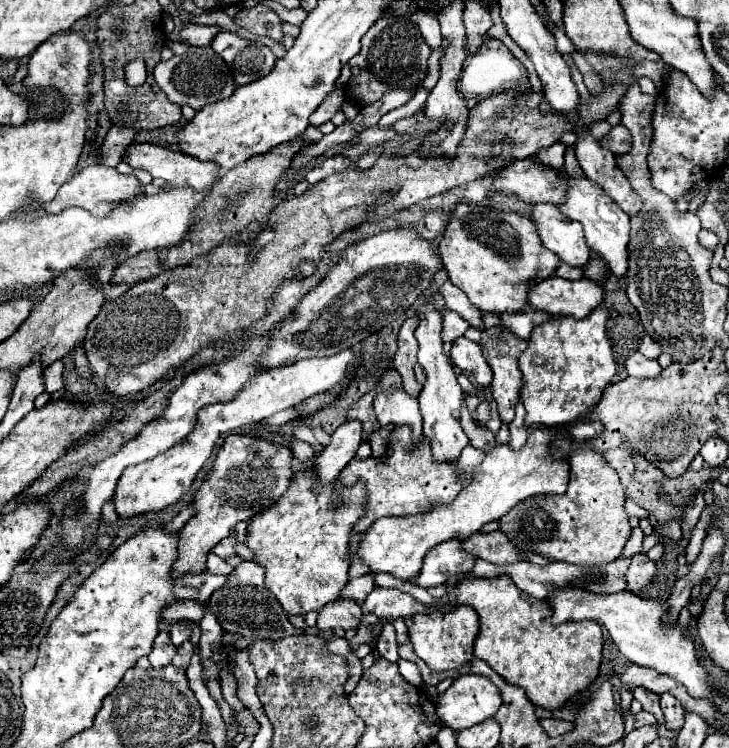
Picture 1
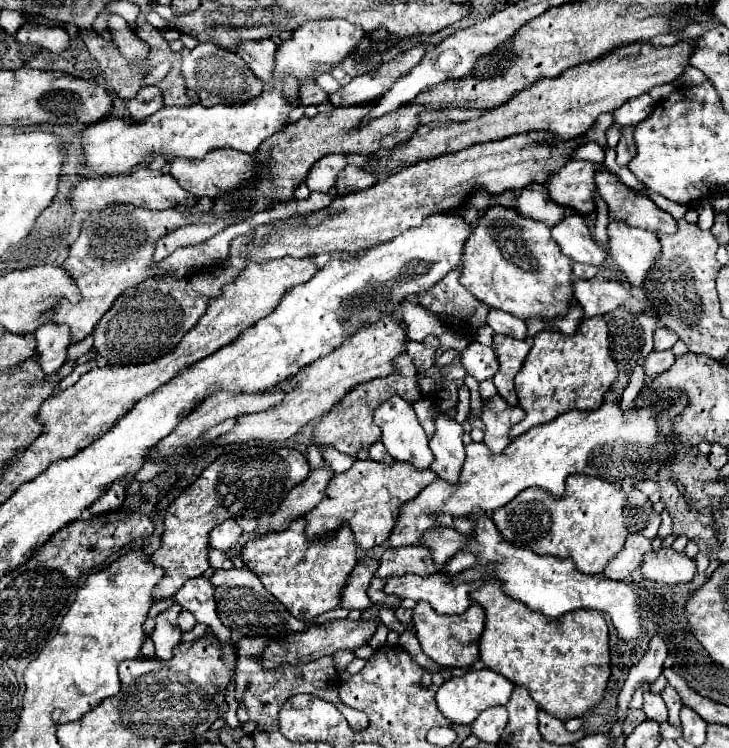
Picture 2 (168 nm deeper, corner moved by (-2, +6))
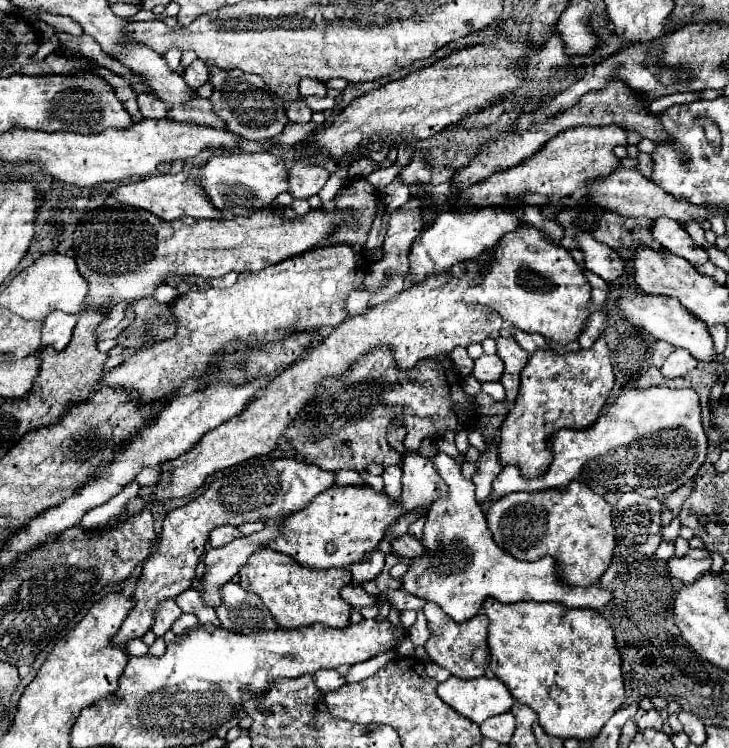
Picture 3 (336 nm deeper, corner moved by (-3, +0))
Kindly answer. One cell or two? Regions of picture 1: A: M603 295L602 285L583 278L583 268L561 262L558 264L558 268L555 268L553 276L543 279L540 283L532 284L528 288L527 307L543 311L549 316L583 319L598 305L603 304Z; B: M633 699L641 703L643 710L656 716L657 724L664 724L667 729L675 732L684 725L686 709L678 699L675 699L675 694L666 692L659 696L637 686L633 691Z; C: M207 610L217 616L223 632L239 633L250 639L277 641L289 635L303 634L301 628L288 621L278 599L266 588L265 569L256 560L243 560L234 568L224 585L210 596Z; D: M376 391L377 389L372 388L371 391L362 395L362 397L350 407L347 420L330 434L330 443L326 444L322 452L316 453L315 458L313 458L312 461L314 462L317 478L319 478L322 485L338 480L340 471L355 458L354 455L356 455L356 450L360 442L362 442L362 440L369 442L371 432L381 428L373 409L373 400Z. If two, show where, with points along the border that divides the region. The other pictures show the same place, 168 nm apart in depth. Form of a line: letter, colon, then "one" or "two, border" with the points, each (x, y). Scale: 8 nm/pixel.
A: two, border (553, 276), (556, 275), (570, 280), (582, 278)
B: two, border (659, 696), (659, 704), (664, 717), (663, 723)
C: one
D: two, border (347, 420), (355, 418), (362, 423), (363, 439)

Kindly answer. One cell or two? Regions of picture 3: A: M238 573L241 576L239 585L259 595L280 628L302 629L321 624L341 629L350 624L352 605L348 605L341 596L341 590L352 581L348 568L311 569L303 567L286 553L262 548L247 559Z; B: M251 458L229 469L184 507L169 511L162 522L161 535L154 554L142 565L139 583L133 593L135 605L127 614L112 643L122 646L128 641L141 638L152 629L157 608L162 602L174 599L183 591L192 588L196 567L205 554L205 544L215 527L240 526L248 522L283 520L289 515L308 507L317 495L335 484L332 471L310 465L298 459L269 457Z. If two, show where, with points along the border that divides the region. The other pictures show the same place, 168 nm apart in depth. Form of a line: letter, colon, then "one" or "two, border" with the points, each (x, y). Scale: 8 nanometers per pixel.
A: one
B: one

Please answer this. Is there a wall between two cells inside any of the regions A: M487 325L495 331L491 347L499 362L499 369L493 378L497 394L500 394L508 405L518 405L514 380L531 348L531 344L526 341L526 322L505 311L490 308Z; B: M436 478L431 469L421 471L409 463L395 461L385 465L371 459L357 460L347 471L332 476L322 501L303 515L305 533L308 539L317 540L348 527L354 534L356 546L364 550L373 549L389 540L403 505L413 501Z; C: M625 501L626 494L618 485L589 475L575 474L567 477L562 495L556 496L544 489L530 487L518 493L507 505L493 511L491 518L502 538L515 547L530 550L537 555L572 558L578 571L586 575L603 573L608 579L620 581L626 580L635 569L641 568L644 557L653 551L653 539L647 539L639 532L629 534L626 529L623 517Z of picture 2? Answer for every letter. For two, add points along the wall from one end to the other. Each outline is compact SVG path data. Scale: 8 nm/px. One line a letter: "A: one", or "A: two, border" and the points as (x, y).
A: two, border (495, 334), (507, 333), (515, 338), (525, 340)
B: one
C: two, border (628, 533), (625, 536), (621, 549), (607, 563), (603, 572)

